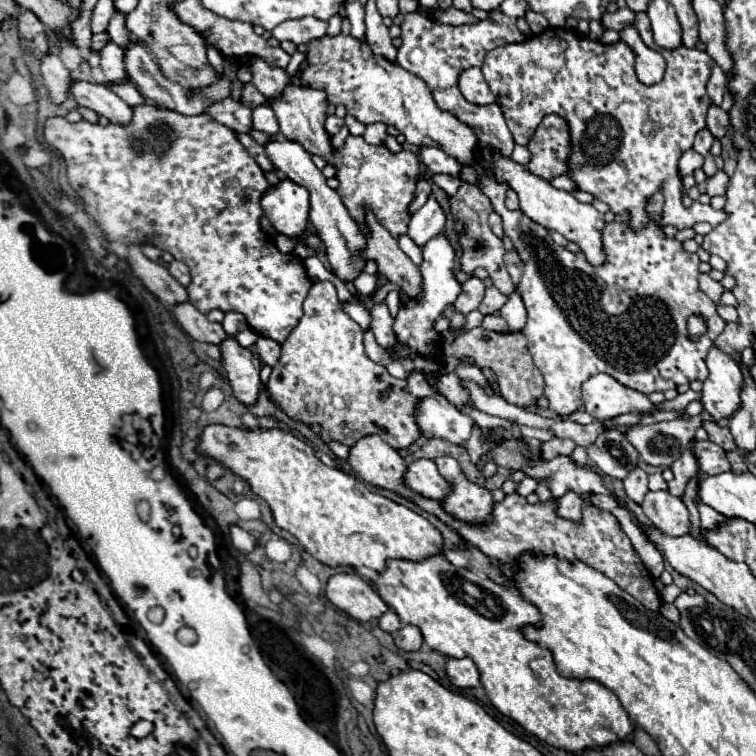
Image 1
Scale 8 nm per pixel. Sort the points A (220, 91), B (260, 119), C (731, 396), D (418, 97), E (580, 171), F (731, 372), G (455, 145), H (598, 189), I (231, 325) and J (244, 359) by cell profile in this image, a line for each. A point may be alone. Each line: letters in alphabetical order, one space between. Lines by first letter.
A
B
C F
D G
E H
I
J

